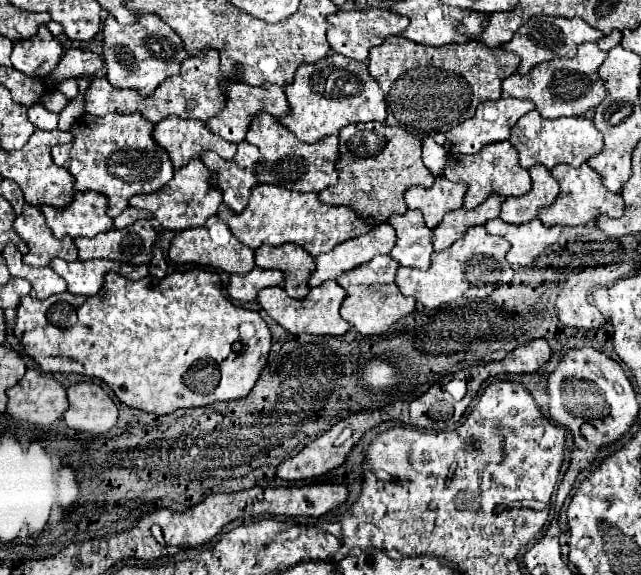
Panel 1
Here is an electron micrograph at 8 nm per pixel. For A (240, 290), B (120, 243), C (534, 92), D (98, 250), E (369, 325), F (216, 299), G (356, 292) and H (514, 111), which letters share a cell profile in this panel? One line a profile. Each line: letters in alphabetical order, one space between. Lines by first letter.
A
B D
C
E G
F
H

